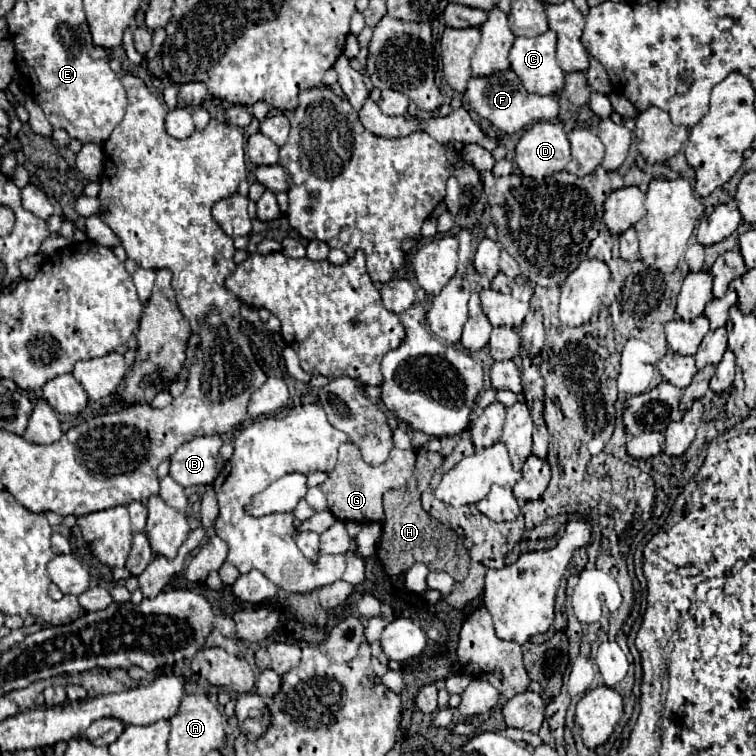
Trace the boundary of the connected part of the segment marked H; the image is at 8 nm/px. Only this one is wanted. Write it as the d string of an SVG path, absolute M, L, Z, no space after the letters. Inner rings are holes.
M410 479L404 487L388 491L384 495L384 513L386 521L382 525L382 539L376 555L386 575L398 589L402 589L402 573L406 573L406 569L416 561L428 565L430 571L444 571L456 581L464 581L468 577L470 555L464 547L464 541L440 521L430 519L430 515L420 505L420 491L414 479Z

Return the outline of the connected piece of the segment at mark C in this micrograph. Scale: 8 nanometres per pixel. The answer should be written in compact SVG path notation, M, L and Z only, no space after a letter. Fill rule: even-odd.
M546 31L538 37L516 37L512 49L510 49L510 63L512 71L520 77L524 89L528 93L536 95L556 95L564 87L564 73L556 63L556 33Z

